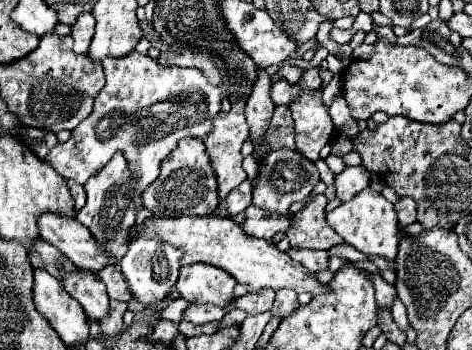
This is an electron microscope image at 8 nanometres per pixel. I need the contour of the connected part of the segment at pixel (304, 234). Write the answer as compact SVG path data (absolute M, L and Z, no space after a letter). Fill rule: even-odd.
M324 195L314 197L302 211L296 213L292 229L288 231L290 245L296 249L332 249L332 245L342 245L342 237L330 229L326 221L328 199Z

